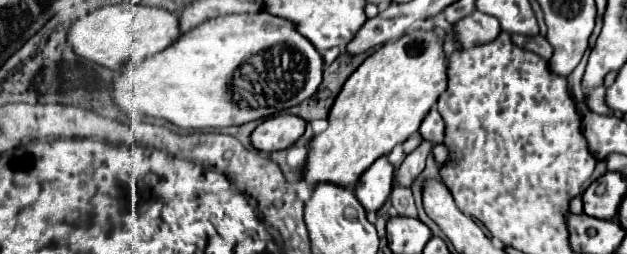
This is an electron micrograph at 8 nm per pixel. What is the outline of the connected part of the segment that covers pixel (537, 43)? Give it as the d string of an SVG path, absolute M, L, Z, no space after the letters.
M512 34L512 42L520 48L526 48L530 52L536 52L538 56L542 56L544 60L552 58L554 48L550 46L550 42L544 36L522 36L522 34Z

